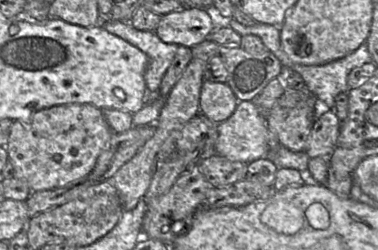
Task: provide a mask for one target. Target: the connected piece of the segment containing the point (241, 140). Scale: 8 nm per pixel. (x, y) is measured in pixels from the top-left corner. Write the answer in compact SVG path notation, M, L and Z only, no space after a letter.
M240 101L234 113L217 125L215 152L231 161L251 163L269 151L266 116L253 101Z

